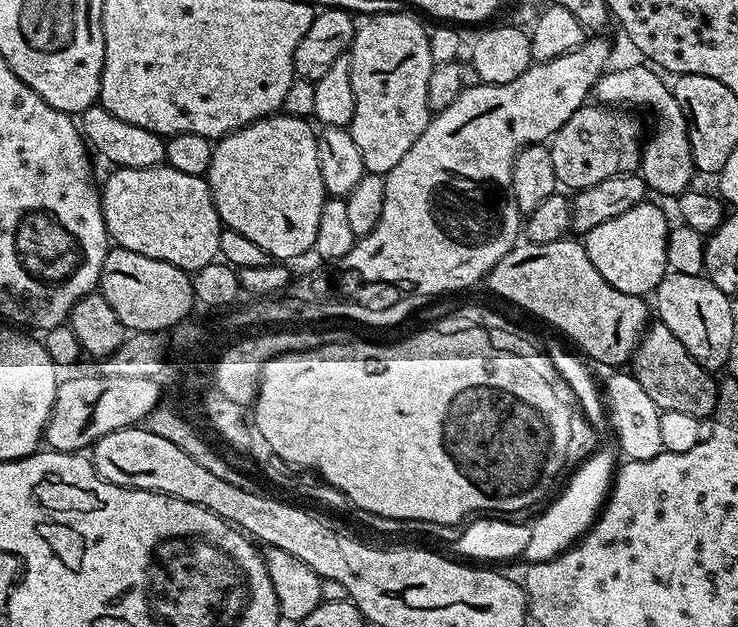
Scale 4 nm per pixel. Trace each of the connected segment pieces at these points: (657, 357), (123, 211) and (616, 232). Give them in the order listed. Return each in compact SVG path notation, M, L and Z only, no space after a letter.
M649 323L636 348L632 373L636 380L640 381L646 394L663 412L675 410L705 419L716 411L719 383L715 375L698 366L697 362L690 358L686 346L682 346L682 342L678 342L678 338L674 338L674 334L666 330L664 324Z
M167 163L156 164L152 168L116 168L105 178L104 188L102 184L100 209L111 243L117 248L170 262L170 266L178 266L189 274L196 273L220 256L220 215L212 201L208 181L203 176L182 174L182 170L174 170Z
M645 202L626 210L626 214L618 214L618 218L610 218L610 222L602 222L602 226L594 226L583 237L582 243L590 262L614 286L614 290L622 290L622 294L634 294L647 297L655 293L658 282L662 282L668 271L666 262L666 242L670 221L656 204Z

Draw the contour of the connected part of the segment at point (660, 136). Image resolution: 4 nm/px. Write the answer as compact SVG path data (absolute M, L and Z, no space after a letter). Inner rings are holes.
M647 63L632 64L629 68L616 68L605 71L597 82L594 96L604 106L632 106L637 104L640 108L652 108L656 115L656 133L647 137L642 148L640 168L645 184L653 193L661 192L664 196L679 197L681 192L689 191L692 176L697 175L694 158L690 150L690 134L686 126L686 118L682 114L682 106L674 98L671 87L666 83L665 77L655 67Z

